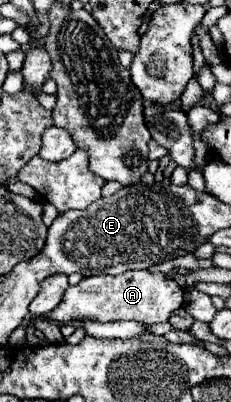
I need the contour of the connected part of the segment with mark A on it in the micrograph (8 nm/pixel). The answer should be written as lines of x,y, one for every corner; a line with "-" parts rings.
132,270
120,276
90,276
82,278
76,286
70,286
58,308
46,314
46,318
64,324
76,320
136,320
142,324
162,324
170,320
174,310
184,306
184,296
184,288
164,272

